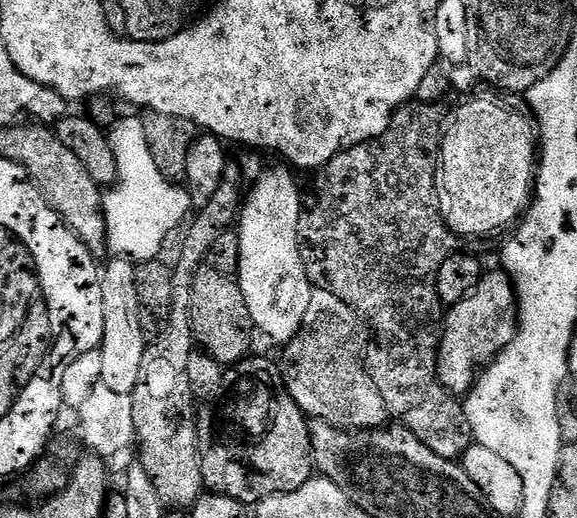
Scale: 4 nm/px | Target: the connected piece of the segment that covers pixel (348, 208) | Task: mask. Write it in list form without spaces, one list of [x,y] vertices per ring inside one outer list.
[[[406,103],[392,115],[390,126],[378,138],[339,152],[319,169],[315,173],[316,197],[312,200],[312,209],[309,212],[307,209],[298,222],[298,250],[313,286],[325,288],[346,302],[366,332],[372,335],[372,341],[366,344],[364,367],[370,383],[382,394],[389,417],[416,435],[422,446],[456,462],[470,446],[464,406],[444,389],[436,373],[436,353],[442,331],[442,305],[436,279],[442,262],[452,255],[458,243],[437,208],[440,137],[446,119],[445,109],[442,109],[440,104]]]

